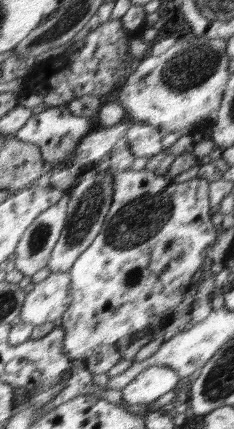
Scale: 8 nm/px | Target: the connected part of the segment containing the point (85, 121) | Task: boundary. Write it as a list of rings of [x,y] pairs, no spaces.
[[[59,106],[48,108],[44,112],[34,115],[16,135],[22,141],[39,145],[48,168],[53,166],[52,169],[57,170],[74,166],[72,163],[74,163],[74,155],[76,155],[78,145],[82,143],[84,137],[95,132],[99,126],[92,121],[92,118],[76,115],[68,106]]]

